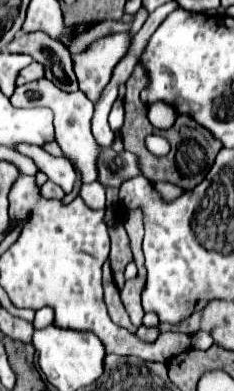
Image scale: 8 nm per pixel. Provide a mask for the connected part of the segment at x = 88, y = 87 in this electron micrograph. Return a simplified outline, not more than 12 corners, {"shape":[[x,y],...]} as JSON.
{"shape":[[129,31],[105,35],[73,55],[79,89],[91,101],[129,53]]}

